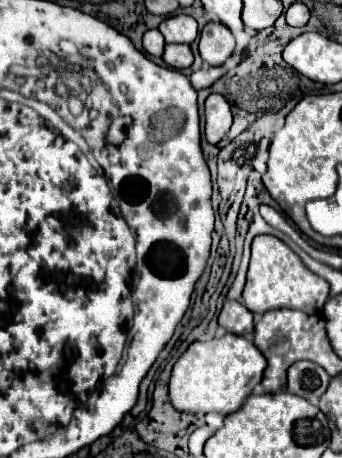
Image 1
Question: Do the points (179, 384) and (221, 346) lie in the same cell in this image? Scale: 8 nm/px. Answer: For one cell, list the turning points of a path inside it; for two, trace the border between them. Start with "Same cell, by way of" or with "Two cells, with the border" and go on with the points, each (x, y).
Same cell, by way of (198, 364)

